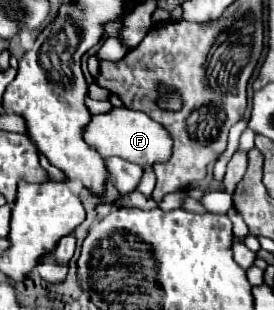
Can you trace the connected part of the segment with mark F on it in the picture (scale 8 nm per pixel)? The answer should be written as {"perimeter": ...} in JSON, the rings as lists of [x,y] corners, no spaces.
{"perimeter":[[[112,108],[106,114],[94,116],[84,130],[84,140],[92,148],[96,148],[104,158],[118,156],[142,168],[154,166],[156,162],[166,162],[172,154],[172,138],[168,130],[162,124],[148,118],[148,114],[130,108]]]}

